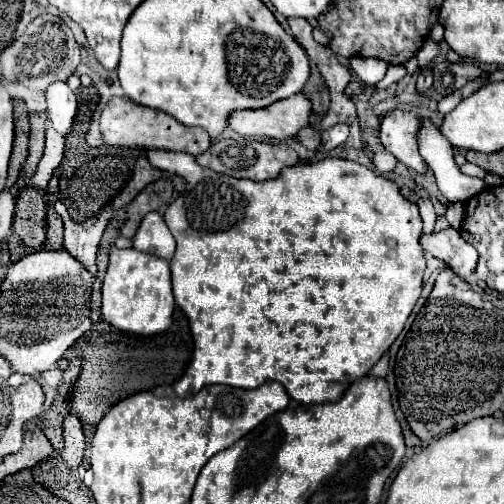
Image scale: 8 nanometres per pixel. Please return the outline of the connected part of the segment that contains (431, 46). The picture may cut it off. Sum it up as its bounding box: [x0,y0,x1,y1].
[417,37,439,67]

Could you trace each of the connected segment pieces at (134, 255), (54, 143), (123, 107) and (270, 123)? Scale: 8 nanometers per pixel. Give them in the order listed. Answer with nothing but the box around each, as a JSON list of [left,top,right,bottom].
[[103,249,173,335],[31,127,63,187],[99,97,211,155],[229,93,313,139]]

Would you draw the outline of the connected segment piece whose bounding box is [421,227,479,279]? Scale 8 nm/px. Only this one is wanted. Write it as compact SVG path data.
M445 229L431 235L421 235L421 245L433 257L447 263L459 277L471 277L475 273L479 255L477 251L465 243L457 229Z

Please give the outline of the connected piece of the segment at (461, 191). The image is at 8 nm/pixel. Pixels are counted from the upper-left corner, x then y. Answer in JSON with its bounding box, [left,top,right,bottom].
[417,119,485,203]

